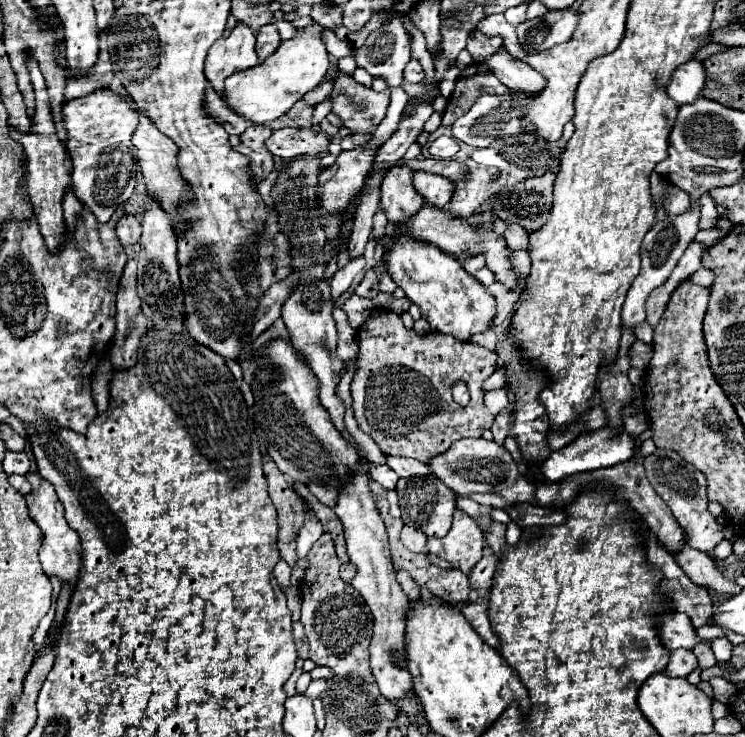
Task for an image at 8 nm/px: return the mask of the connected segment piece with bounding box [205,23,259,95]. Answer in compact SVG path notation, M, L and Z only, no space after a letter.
M237 23L229 37L217 39L217 43L213 43L209 49L205 61L205 77L221 95L225 77L233 75L235 71L249 69L257 63L259 59L255 55L255 35L245 23Z

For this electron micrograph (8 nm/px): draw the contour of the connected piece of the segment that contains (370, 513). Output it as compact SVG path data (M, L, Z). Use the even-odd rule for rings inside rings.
M365 467L359 469L353 475L353 483L339 493L335 513L343 521L343 527L345 527L349 563L357 567L357 575L353 577L351 585L363 595L363 599L367 601L367 605L373 613L373 619L375 619L373 639L371 639L371 647L369 647L371 649L371 671L377 679L381 693L389 701L397 701L399 709L409 713L409 719L413 719L415 713L421 709L421 703L419 701L411 703L405 699L405 693L413 691L411 673L405 667L407 665L405 663L405 625L407 625L409 599L401 591L401 587L395 579L395 569L393 569L391 555L389 555L387 531L385 531L385 525L381 523L377 505L371 497Z

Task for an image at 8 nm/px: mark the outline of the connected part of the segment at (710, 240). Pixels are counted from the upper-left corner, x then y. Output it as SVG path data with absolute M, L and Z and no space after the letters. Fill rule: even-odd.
M713 226L708 230L700 230L695 236L695 241L703 243L706 248L709 248L709 245L715 244L719 239L725 236L724 233L721 233L717 227Z

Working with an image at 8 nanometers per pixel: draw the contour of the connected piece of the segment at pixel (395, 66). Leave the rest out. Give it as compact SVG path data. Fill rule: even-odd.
M393 15L385 29L373 31L365 45L355 53L357 65L365 67L373 77L383 77L389 87L401 85L403 69L411 59L411 35L405 29L407 15ZM383 31L387 35L387 45L383 49Z

